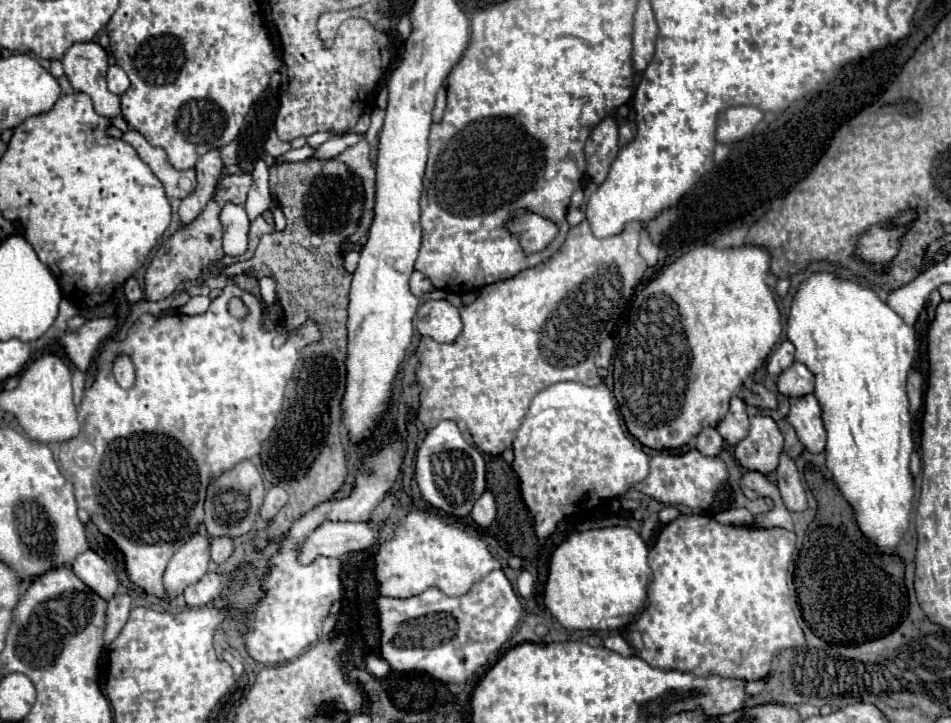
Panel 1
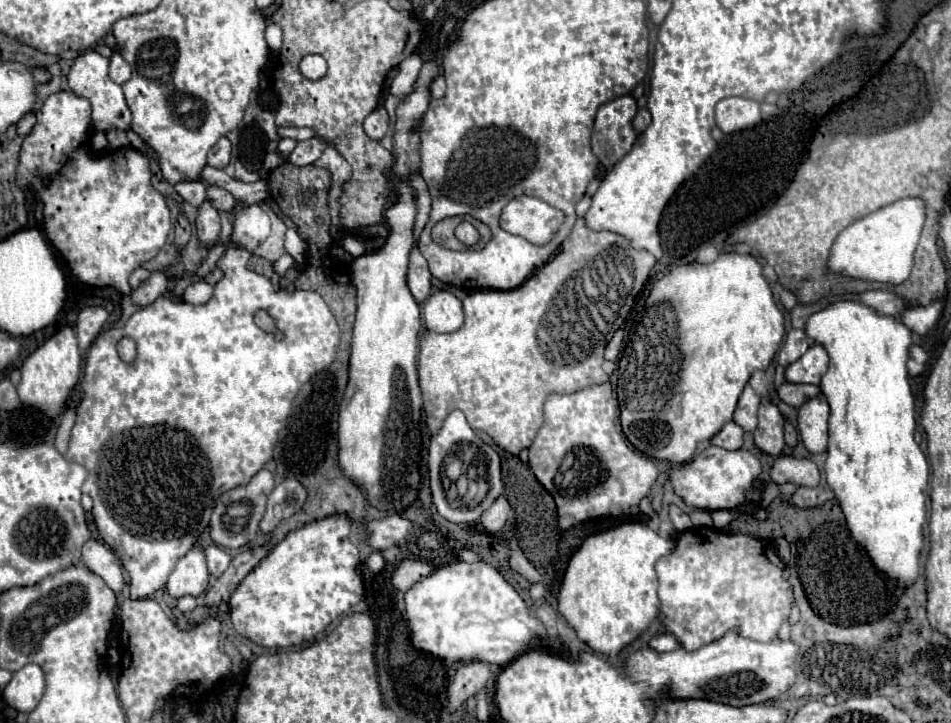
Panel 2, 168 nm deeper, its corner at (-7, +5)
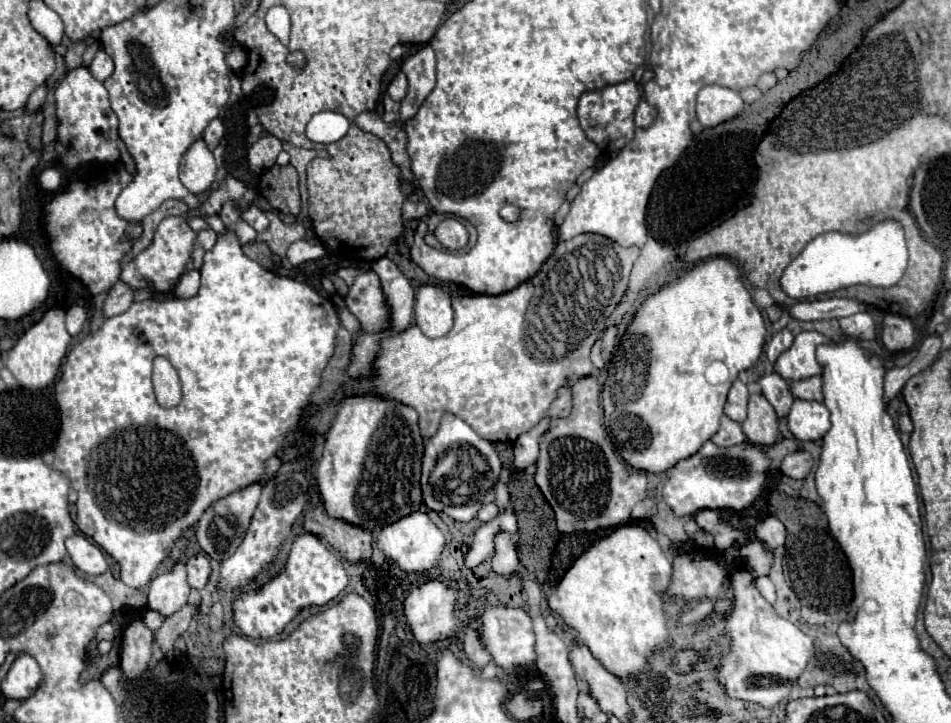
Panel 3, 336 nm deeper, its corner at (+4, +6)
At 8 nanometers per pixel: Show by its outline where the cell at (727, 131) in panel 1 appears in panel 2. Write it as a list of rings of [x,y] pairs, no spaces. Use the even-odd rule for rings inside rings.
[[[727,97],[717,103],[715,121],[723,133],[737,133],[761,123],[761,109],[753,99]]]

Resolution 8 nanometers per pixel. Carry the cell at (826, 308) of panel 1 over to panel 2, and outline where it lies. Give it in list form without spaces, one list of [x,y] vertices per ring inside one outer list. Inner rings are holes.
[[[843,299],[813,313],[805,323],[805,333],[811,343],[825,347],[829,353],[829,369],[821,377],[821,391],[831,407],[829,457],[825,463],[827,483],[839,499],[853,539],[865,547],[881,571],[897,579],[901,587],[907,587],[919,575],[919,551],[923,547],[929,483],[929,463],[913,439],[917,421],[907,373],[909,349],[919,341],[919,337],[899,317],[879,315],[873,307],[857,299]]]

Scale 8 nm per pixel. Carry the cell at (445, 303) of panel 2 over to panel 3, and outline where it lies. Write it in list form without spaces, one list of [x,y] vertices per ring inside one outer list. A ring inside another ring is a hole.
[[[420,286],[416,292],[416,306],[414,306],[414,318],[416,326],[430,336],[438,338],[450,332],[452,328],[452,304],[450,296],[440,286]]]

